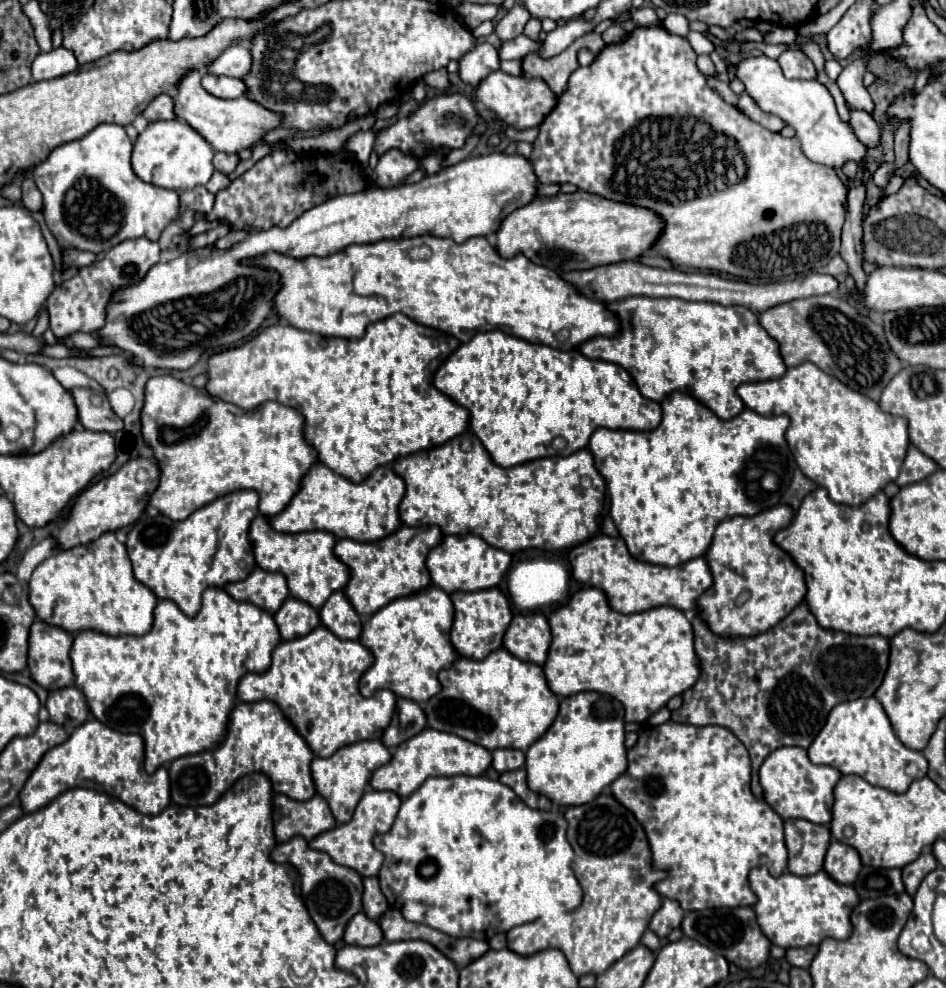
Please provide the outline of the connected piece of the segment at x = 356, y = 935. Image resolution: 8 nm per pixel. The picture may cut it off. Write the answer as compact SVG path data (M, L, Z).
M358 912L346 926L344 942L356 946L376 946L382 942L382 930L376 920L366 918L364 912Z

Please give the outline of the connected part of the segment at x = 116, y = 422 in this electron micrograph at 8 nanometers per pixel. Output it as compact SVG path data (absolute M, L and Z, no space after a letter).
M76 388L70 394L78 408L78 420L86 430L114 434L122 428L122 420L112 412L106 394L94 392L92 388Z

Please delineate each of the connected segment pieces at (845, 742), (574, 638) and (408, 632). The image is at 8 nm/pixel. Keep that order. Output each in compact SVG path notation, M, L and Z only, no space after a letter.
M858 698L852 702L840 702L828 714L828 720L820 734L808 748L812 764L826 764L840 770L844 776L856 774L866 782L904 794L916 779L924 778L928 762L922 752L906 748L890 726L890 720L876 698Z
M582 588L548 616L548 624L552 630L552 642L544 664L544 674L556 696L574 696L586 690L608 694L622 702L626 722L644 722L654 712L664 708L672 696L682 694L698 680L700 668L694 654L692 624L684 612L672 606L656 606L636 614L620 614L608 606L602 590Z
M434 584L410 596L396 598L372 614L362 626L360 644L372 652L374 664L360 678L360 694L372 696L376 690L392 690L396 696L414 702L426 702L438 694L438 672L456 660L456 650L448 638L452 616L450 596Z

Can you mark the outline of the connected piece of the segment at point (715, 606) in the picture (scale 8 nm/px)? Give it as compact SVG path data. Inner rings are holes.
M774 506L752 518L734 516L720 522L716 528L712 544L704 554L710 564L714 584L696 600L700 618L704 618L716 634L724 634L724 638L758 636L776 626L798 604L802 604L806 596L804 574L798 566L794 566L794 560L774 544L776 530L788 526L790 520L792 510L788 506ZM742 592L750 592L750 598L736 608L734 600Z

